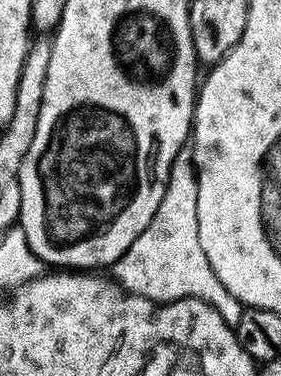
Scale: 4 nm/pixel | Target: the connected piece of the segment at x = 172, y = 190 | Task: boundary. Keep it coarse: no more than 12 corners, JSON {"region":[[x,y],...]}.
{"region":[[191,149],[154,220],[110,274],[155,302],[197,298],[229,326],[245,307],[198,240]]}

